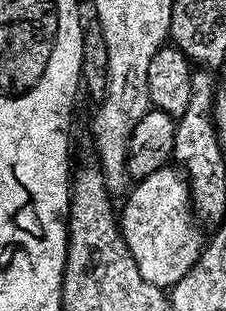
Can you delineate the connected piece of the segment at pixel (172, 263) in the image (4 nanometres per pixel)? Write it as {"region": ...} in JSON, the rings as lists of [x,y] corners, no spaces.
{"region":[[[167,166],[147,177],[136,180],[125,197],[125,204],[122,207],[120,204],[119,207],[121,238],[128,245],[135,265],[139,265],[139,273],[143,281],[151,281],[151,285],[162,289],[171,289],[179,280],[187,277],[187,273],[193,268],[203,250],[200,231],[202,228],[193,214],[193,203],[189,199],[187,180],[180,170]]]}

